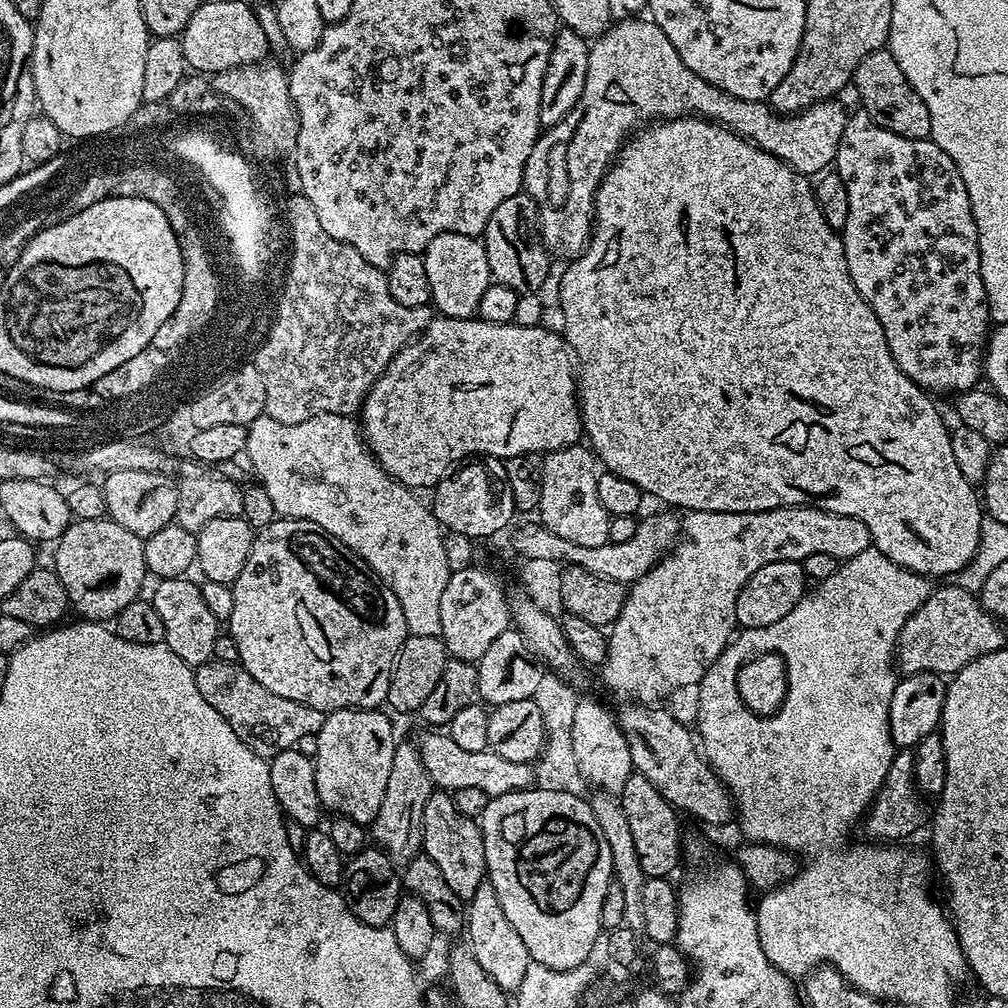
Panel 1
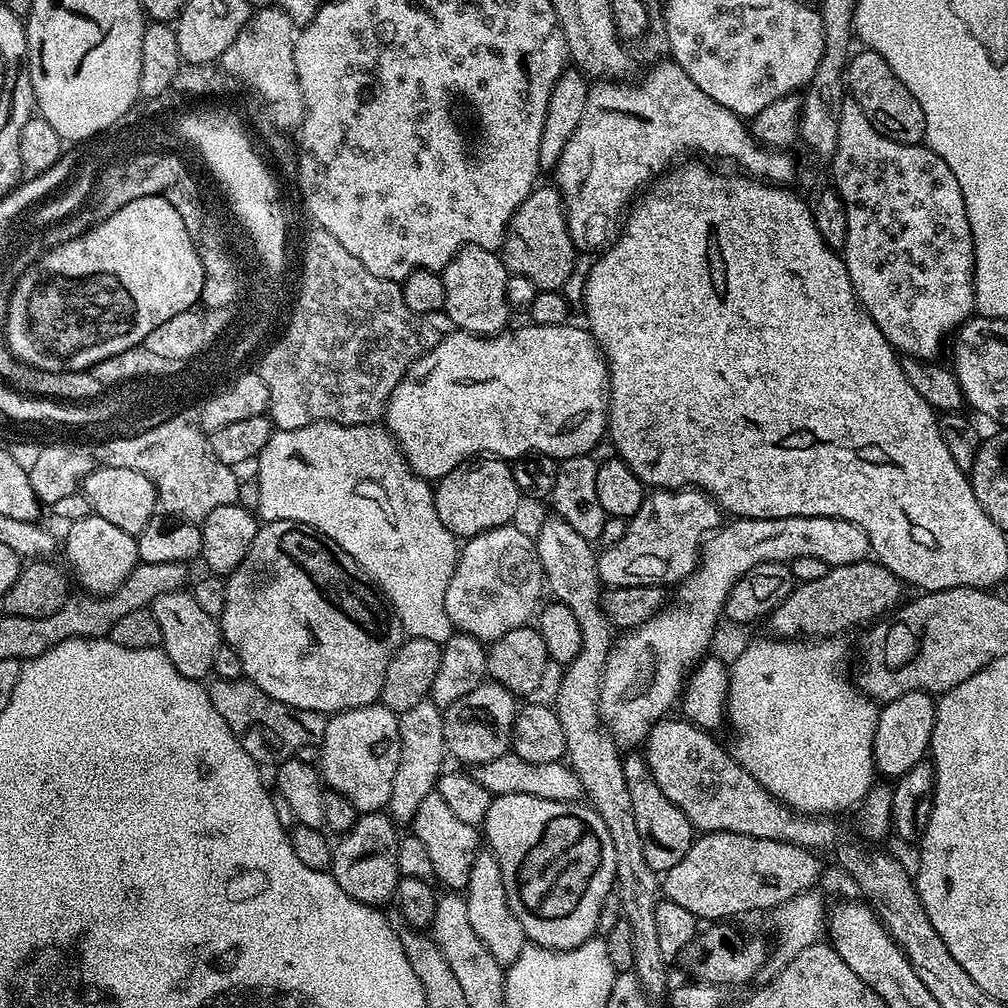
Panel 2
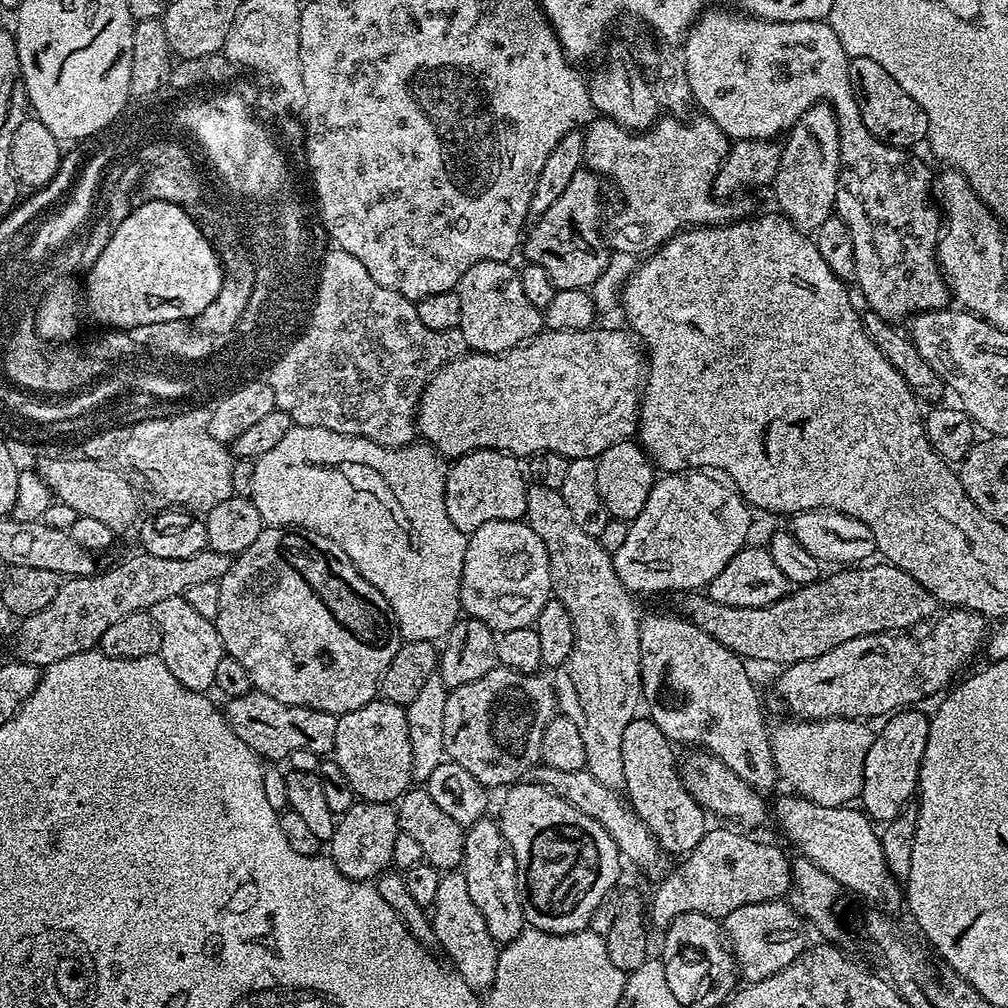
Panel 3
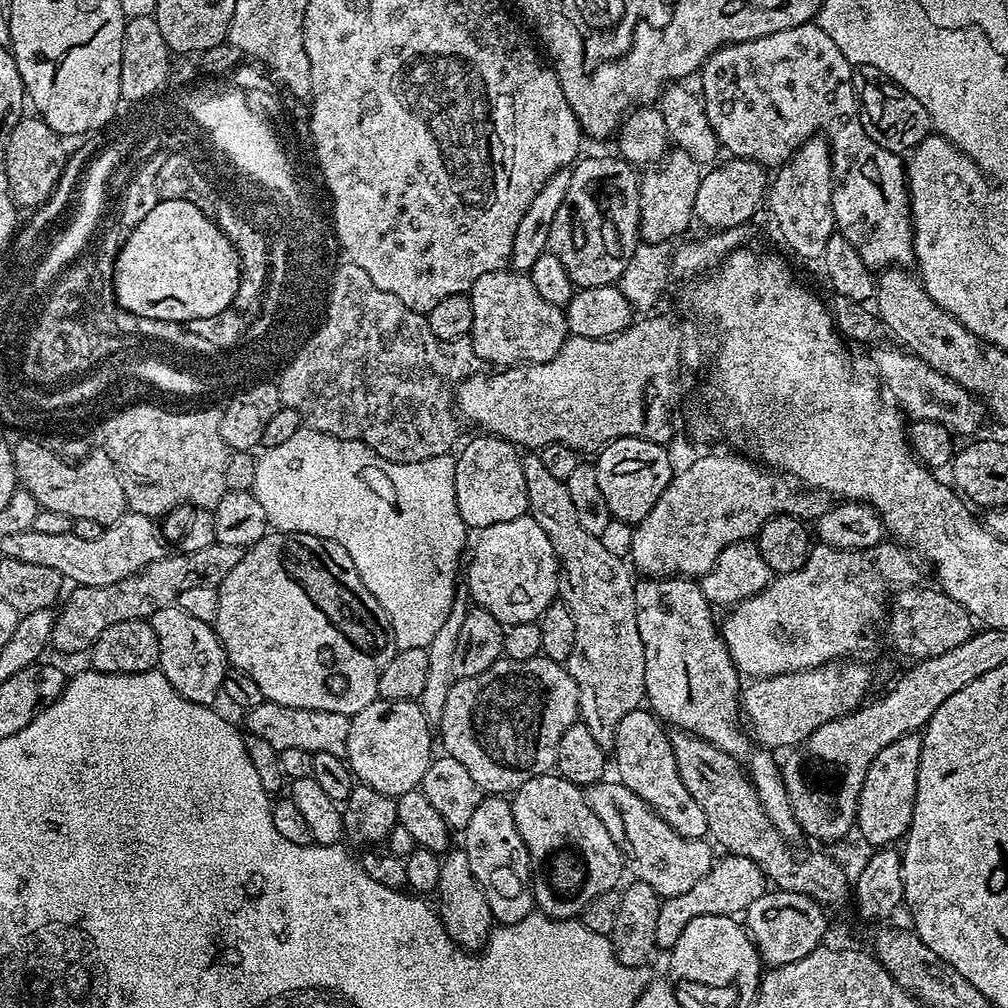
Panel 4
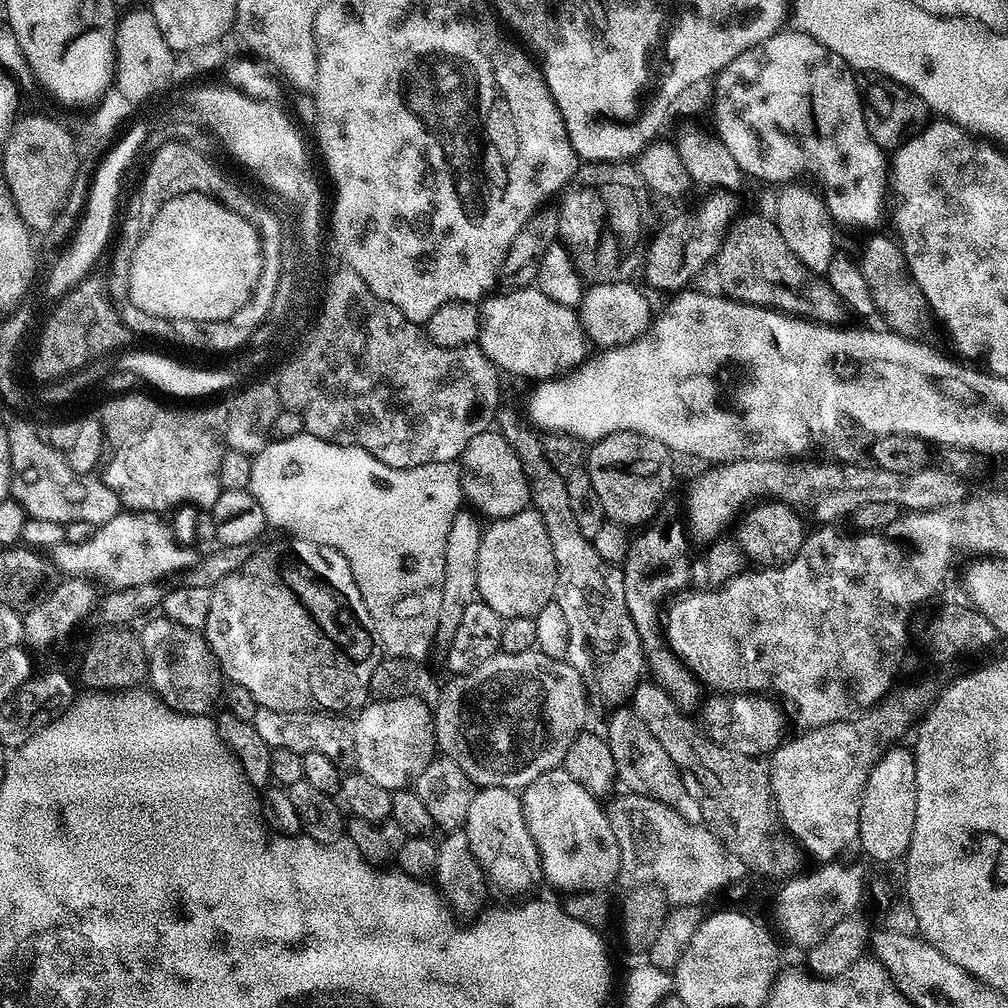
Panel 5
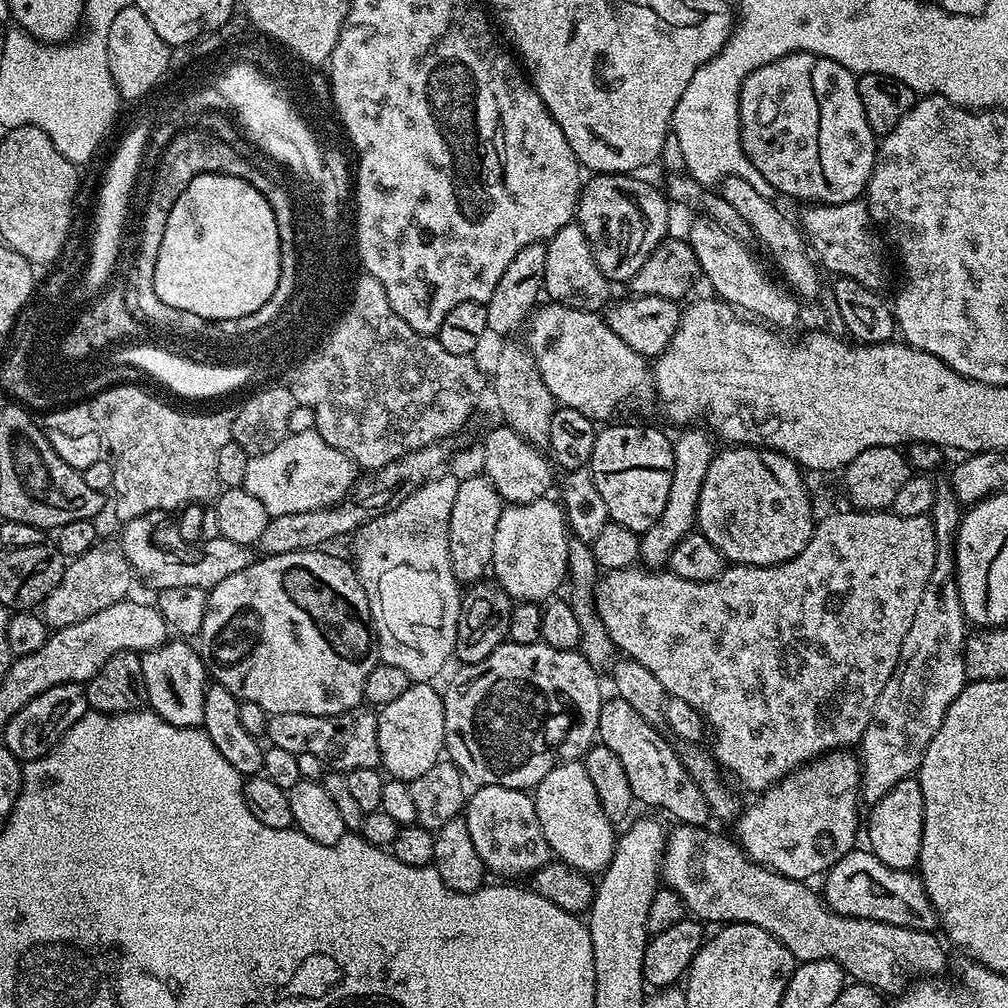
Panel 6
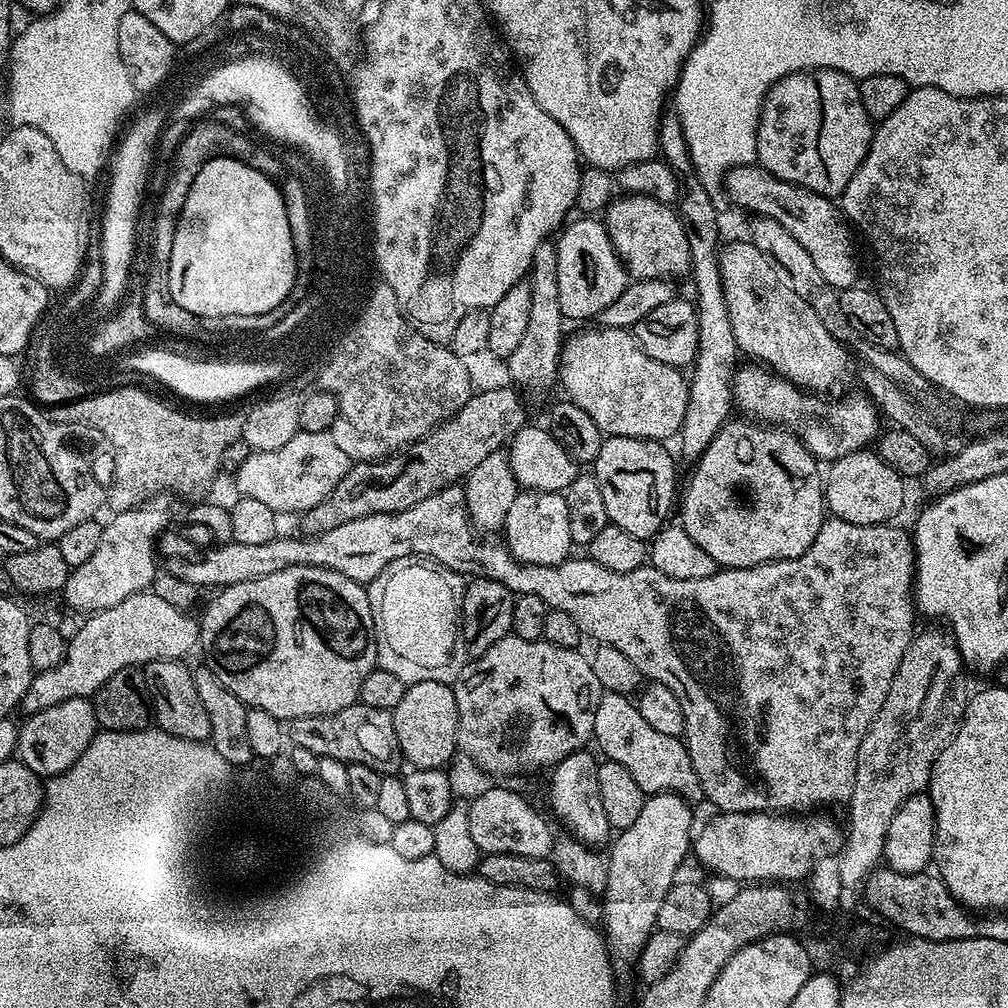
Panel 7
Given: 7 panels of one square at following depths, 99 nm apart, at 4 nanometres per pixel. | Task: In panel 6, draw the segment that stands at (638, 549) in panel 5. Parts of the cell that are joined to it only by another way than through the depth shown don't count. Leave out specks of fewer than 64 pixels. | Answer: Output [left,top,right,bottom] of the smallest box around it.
[640,426,718,570]

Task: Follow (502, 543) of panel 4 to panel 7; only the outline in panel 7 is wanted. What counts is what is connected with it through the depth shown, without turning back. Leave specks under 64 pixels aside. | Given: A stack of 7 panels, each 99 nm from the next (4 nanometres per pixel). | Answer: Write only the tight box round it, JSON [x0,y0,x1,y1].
[502,491,574,566]

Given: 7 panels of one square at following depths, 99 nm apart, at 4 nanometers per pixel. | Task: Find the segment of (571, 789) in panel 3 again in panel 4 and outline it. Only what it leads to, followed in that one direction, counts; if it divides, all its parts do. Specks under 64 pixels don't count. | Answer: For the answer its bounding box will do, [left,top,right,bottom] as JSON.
[586,778,713,898]

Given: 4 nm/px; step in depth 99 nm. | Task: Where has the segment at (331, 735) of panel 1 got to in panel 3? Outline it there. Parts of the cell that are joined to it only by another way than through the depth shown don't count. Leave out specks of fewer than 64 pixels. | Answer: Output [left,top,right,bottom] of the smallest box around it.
[331,698,413,804]

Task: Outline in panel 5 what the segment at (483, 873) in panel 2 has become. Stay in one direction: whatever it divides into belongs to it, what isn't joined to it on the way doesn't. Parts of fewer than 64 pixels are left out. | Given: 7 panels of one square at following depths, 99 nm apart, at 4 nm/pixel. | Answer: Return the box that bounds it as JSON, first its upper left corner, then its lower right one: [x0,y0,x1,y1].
[462,788,540,898]

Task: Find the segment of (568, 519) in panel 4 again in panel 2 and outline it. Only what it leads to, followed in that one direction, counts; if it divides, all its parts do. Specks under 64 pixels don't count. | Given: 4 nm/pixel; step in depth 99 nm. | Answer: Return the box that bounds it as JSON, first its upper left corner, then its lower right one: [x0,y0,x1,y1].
[534,515,669,997]

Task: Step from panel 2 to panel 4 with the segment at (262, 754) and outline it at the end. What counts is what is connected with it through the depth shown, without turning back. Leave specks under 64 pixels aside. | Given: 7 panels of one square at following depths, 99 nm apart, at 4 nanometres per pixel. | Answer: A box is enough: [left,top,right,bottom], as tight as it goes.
[247,703,351,755]

